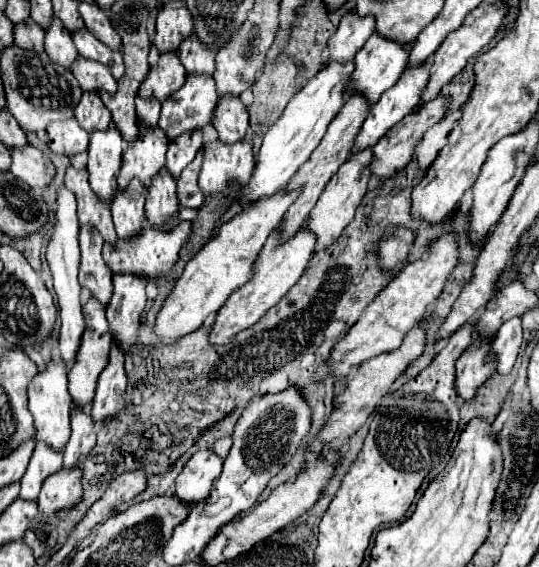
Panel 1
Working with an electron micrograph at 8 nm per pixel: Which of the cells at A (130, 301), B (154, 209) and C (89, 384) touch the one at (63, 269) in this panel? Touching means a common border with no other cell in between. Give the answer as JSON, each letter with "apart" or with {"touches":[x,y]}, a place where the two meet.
{"A":"apart","B":"apart","C":{"touches":[81,334]}}

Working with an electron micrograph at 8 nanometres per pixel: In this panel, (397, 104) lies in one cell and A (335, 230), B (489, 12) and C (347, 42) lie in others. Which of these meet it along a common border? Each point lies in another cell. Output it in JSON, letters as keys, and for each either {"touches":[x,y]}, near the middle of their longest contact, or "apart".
{"A":{"touches":[360,151]},"B":{"touches":[425,84]},"C":"apart"}

